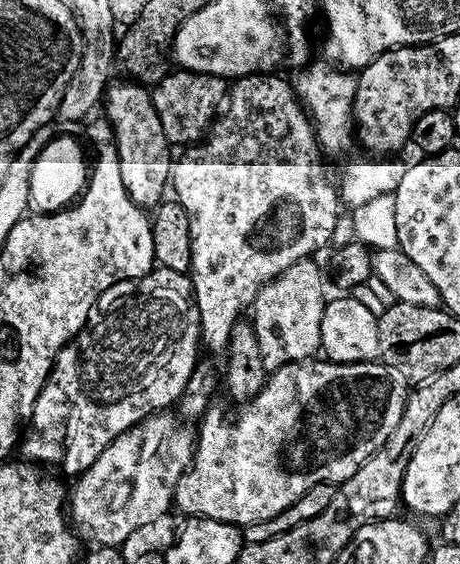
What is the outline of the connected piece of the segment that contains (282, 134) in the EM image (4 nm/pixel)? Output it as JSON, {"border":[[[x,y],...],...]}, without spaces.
{"border":[[[261,72],[251,73],[247,76],[237,78],[229,86],[228,96],[224,102],[224,108],[214,118],[214,124],[210,126],[203,140],[189,146],[182,158],[175,160],[172,165],[172,193],[188,211],[188,223],[192,231],[192,263],[190,264],[190,285],[194,288],[194,305],[198,308],[198,322],[202,328],[201,344],[210,349],[221,350],[230,339],[230,328],[234,322],[243,316],[242,308],[253,306],[254,296],[292,263],[305,261],[317,249],[326,249],[330,244],[330,236],[336,225],[336,219],[340,214],[340,193],[337,188],[330,186],[325,175],[322,174],[322,157],[318,137],[314,134],[314,122],[310,114],[306,112],[301,101],[298,100],[294,86],[290,81],[286,82],[282,77],[270,77],[274,75],[263,75]]]}

